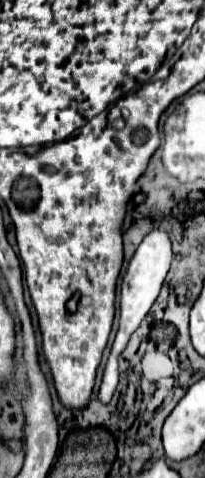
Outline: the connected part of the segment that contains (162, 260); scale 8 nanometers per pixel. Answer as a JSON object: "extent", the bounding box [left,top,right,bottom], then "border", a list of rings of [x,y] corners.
{"extent":[98,230,174,404],"border":[[[152,230],[142,240],[142,244],[138,246],[138,250],[134,252],[134,256],[128,264],[128,270],[126,270],[124,280],[122,280],[122,290],[120,290],[120,328],[118,328],[116,340],[112,344],[112,352],[110,352],[110,358],[108,358],[108,364],[106,364],[106,370],[104,370],[104,378],[102,378],[102,386],[100,386],[100,394],[98,394],[98,400],[104,402],[104,404],[108,404],[112,400],[112,394],[116,392],[116,386],[118,386],[118,380],[120,380],[118,358],[120,358],[122,350],[126,348],[130,336],[136,332],[136,328],[142,324],[142,320],[150,312],[152,304],[156,302],[156,298],[160,294],[160,288],[162,288],[162,282],[164,282],[164,278],[170,270],[172,256],[174,254],[172,254],[168,234],[162,232],[162,230]]]}

